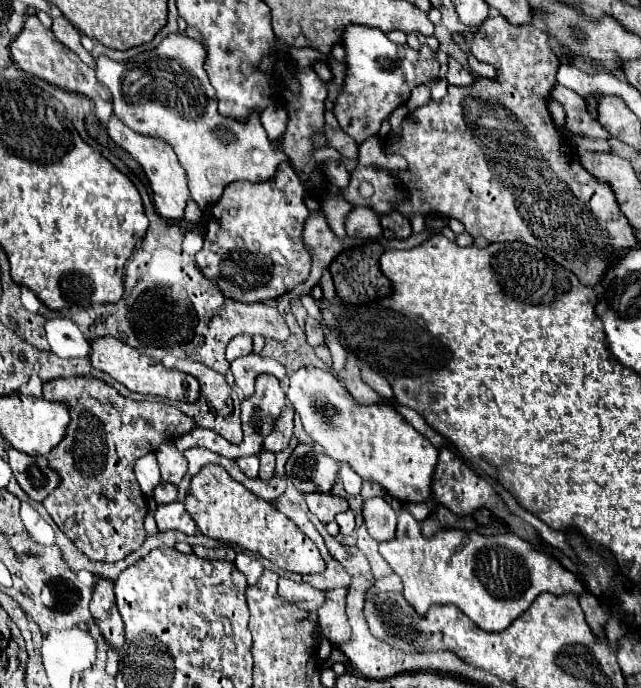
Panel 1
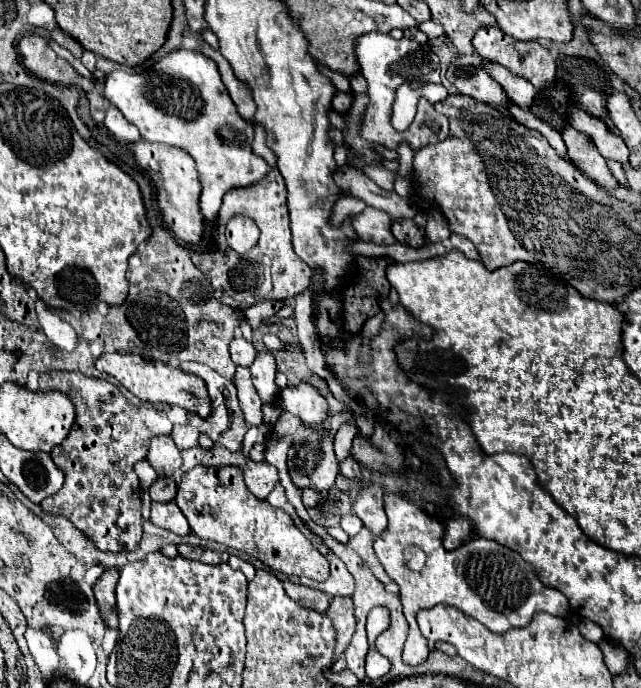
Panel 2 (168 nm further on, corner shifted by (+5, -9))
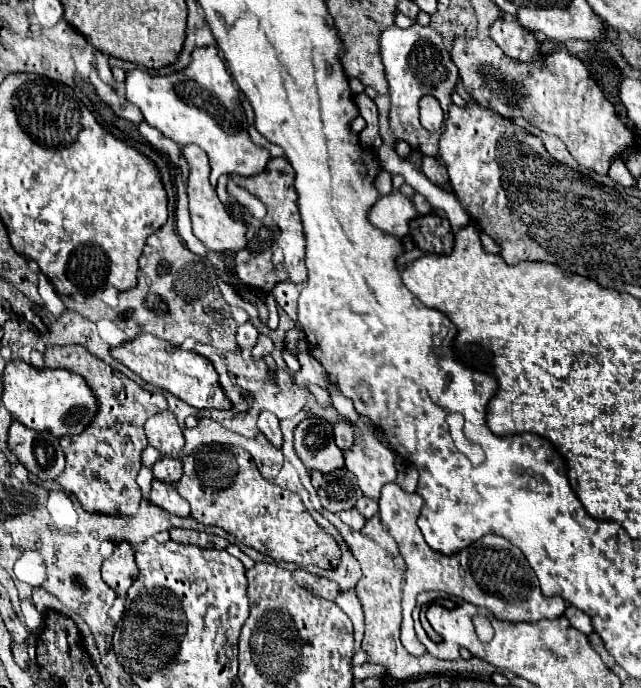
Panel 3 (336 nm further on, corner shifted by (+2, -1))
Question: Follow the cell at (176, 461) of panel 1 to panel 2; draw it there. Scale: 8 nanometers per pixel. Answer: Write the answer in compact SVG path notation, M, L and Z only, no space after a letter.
M158 436L150 440L150 450L148 450L146 460L152 464L158 476L172 476L174 470L178 470L182 464L180 450L176 448L170 436Z

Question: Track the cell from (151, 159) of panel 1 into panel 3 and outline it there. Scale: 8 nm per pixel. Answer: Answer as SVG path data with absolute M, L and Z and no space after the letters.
M193 144L183 148L183 156L189 164L189 178L187 178L187 194L189 194L189 214L193 222L193 234L203 242L207 250L213 252L237 252L245 248L245 222L241 216L233 216L233 212L227 212L225 206L219 202L215 190L211 192L209 184L209 158L205 152Z

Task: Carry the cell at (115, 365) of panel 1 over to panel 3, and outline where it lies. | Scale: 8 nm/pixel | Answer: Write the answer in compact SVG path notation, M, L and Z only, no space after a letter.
M141 334L133 342L125 342L117 348L111 348L111 356L115 360L119 360L121 364L125 364L141 380L155 384L161 390L171 392L173 396L181 398L189 406L217 408L217 410L227 410L231 406L227 396L223 394L223 388L219 384L219 378L217 378L213 364L195 352L183 352L163 340L157 340L155 336Z

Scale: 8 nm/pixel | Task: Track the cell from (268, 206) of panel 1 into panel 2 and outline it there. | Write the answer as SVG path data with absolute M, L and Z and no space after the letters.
M272 168L260 182L234 188L226 192L222 208L218 212L218 222L226 222L232 214L244 214L256 220L260 228L260 242L246 254L238 254L232 248L218 248L216 252L192 254L192 262L202 268L214 290L222 292L222 302L232 306L234 310L246 310L262 300L288 300L298 296L310 286L310 266L300 260L300 256L292 248L290 234L290 218L286 208L286 186L278 168Z

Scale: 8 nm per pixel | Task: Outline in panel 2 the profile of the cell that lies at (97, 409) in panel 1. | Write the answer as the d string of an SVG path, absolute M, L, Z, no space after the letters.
M82 372L40 374L40 390L56 388L74 402L76 422L68 438L52 450L56 466L66 474L64 486L54 496L42 500L42 508L72 520L72 524L88 534L104 552L134 550L142 536L142 488L134 464L146 458L148 444L154 436L172 432L172 422L164 410L146 404L136 408L126 402L114 384L82 376Z

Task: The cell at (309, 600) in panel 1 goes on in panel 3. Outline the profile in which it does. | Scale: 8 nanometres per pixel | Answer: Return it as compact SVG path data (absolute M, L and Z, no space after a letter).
M303 568L293 570L293 580L295 580L301 588L305 588L305 590L309 590L311 594L321 596L321 598L325 598L325 600L335 600L337 594L339 594L339 586L337 586L335 582L331 582L331 580L327 580L327 578L319 578L319 576L303 570Z

